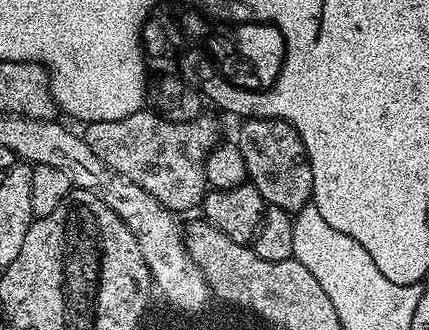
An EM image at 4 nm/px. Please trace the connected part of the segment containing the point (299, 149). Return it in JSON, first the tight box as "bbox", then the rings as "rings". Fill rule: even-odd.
{"bbox":[235,118,313,212],"rings":[[[246,118],[240,125],[235,141],[239,152],[243,152],[243,164],[247,164],[248,181],[259,188],[259,196],[263,196],[265,203],[288,212],[310,205],[313,173],[303,140],[295,128],[278,118]]]}

